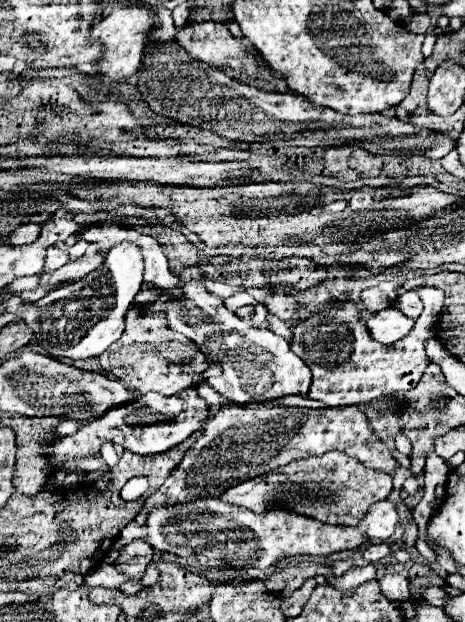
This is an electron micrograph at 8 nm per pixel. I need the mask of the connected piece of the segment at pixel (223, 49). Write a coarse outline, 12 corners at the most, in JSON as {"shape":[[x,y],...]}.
{"shape":[[219,22],[187,24],[177,44],[209,66],[229,66],[271,86]]}

